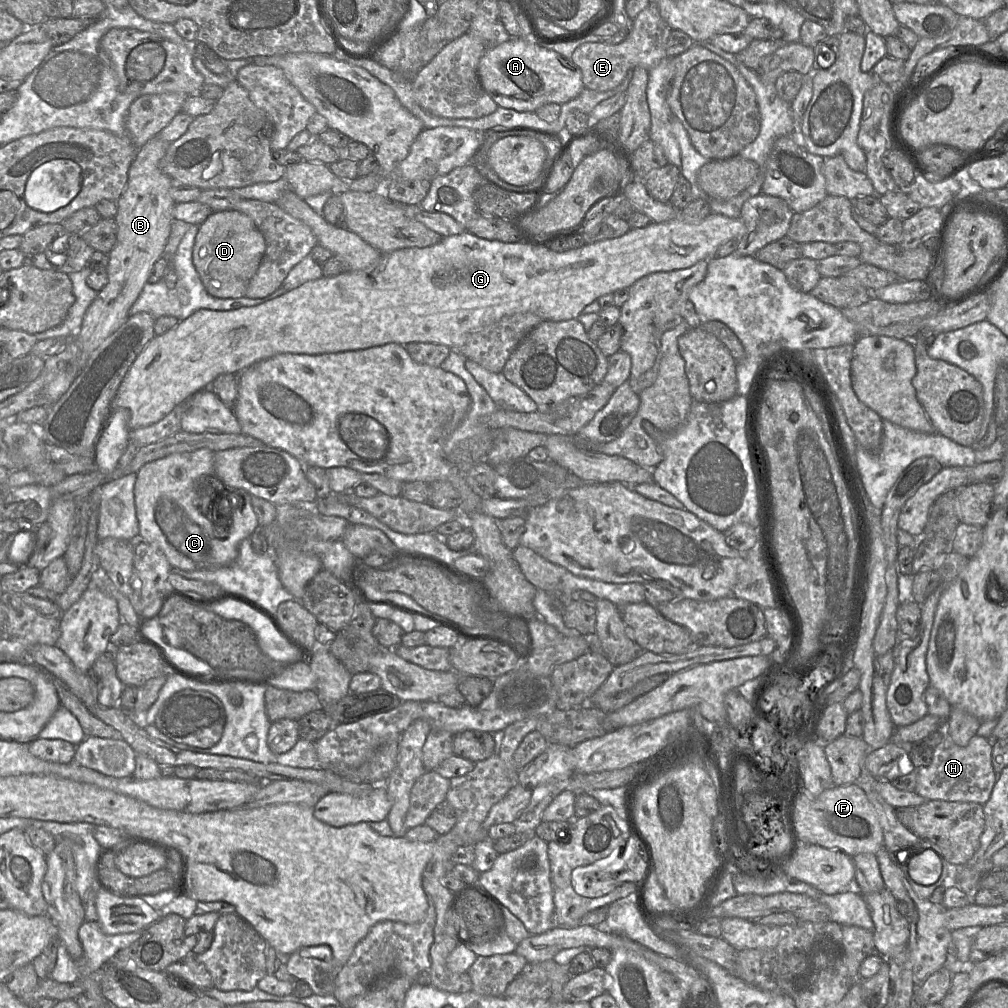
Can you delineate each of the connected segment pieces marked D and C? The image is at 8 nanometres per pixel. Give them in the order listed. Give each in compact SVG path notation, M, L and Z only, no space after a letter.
M237 210L213 212L196 235L192 260L207 292L220 299L246 296L247 286L266 251L266 242L253 220Z
M201 448L192 452L170 454L164 458L146 463L137 472L135 486L134 486L136 517L139 522L139 538L137 540L142 540L159 547L165 554L168 562L170 563L173 569L181 569L185 571L196 571L196 570L214 571L221 567L228 566L232 562L234 562L235 559L237 558L238 547L241 541L244 540L245 538L249 538L259 527L259 521L257 515L255 514L252 507L251 496L238 497L238 500L233 498L233 511L230 515L231 520L229 524L224 525L219 521L219 518L216 519L219 493L217 493L217 502L213 502L211 504L211 508L208 505L208 496L207 494L204 494L204 487L208 487L215 491L215 487L212 484L208 486L204 485L205 477L216 477L214 473L214 454L215 452L213 452L208 448Z

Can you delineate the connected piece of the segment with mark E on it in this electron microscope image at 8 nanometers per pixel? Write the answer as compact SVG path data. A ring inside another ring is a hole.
M649 3L634 19L632 27L623 42L615 45L587 42L580 45L573 52L572 61L581 70L584 87L598 92L608 91L619 86L628 71L633 70L636 66L641 66L647 71L656 67L666 57L666 44L671 30L671 27L662 18L658 6L655 3Z

